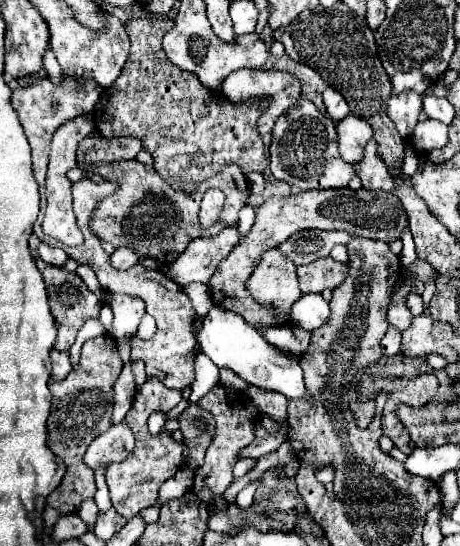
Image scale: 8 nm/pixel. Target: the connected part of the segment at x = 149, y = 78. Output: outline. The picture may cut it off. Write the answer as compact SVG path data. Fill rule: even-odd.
M164 16L136 18L126 24L126 32L132 42L130 56L118 80L110 88L106 88L102 92L102 98L98 100L94 112L96 130L104 138L120 138L120 136L138 138L142 142L142 148L152 154L154 170L176 190L196 190L198 184L218 174L226 164L238 164L244 174L264 172L268 162L264 156L262 138L256 130L256 120L262 110L256 108L256 102L232 104L218 92L204 88L196 78L196 74L184 72L178 66L174 66L162 50L162 38L172 26L174 22Z

